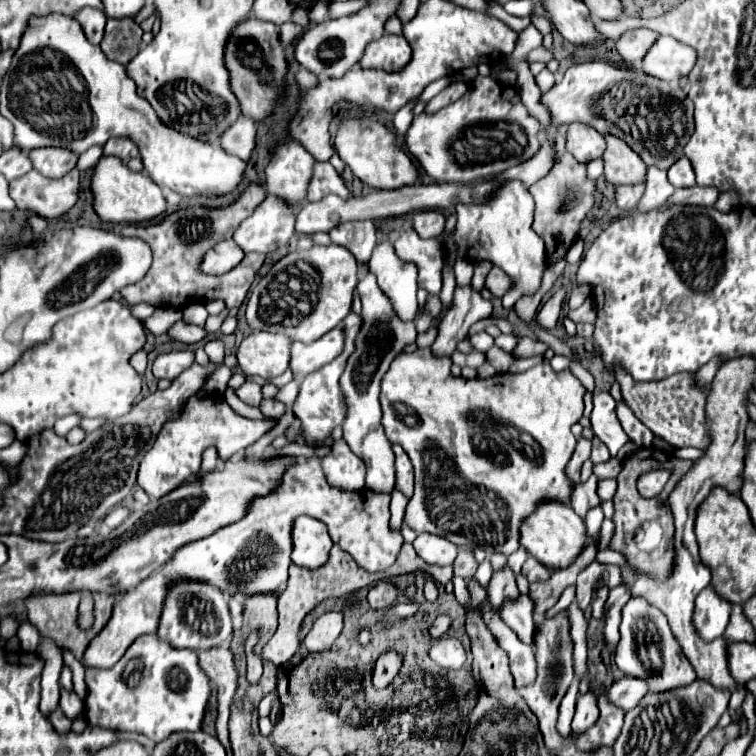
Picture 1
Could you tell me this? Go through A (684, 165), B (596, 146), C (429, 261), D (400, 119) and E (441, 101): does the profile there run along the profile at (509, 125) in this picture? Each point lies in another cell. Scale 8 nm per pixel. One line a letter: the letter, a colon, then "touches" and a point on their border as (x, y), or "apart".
A: apart
B: apart
C: apart
D: touches (409, 126)
E: touches (450, 102)

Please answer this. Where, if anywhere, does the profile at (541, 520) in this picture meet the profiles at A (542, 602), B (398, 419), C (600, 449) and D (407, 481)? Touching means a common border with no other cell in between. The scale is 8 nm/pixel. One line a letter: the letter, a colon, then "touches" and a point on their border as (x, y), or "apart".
A: touches (574, 560)
B: touches (533, 512)
C: apart
D: apart

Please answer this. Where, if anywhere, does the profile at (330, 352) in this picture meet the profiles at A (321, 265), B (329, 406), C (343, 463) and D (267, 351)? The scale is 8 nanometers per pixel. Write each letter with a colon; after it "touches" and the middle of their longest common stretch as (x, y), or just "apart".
A: touches (317, 339)
B: touches (330, 360)
C: apart
D: touches (290, 354)

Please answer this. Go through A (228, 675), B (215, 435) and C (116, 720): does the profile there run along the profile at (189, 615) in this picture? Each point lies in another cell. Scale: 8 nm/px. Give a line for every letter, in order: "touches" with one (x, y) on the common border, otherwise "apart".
A: touches (214, 646)
B: apart
C: touches (172, 646)

